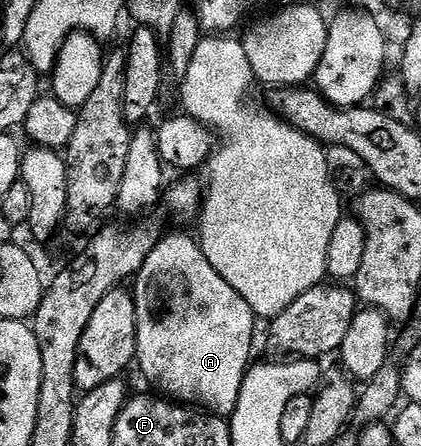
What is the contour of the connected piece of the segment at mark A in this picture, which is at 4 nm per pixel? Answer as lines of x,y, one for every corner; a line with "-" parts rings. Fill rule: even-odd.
169,235
158,243
135,276
137,301
136,366
158,387
162,396
200,409
210,415
231,417
239,405
239,393
245,373
251,366
253,330
258,320
251,305
215,273
203,253
200,242
189,235

